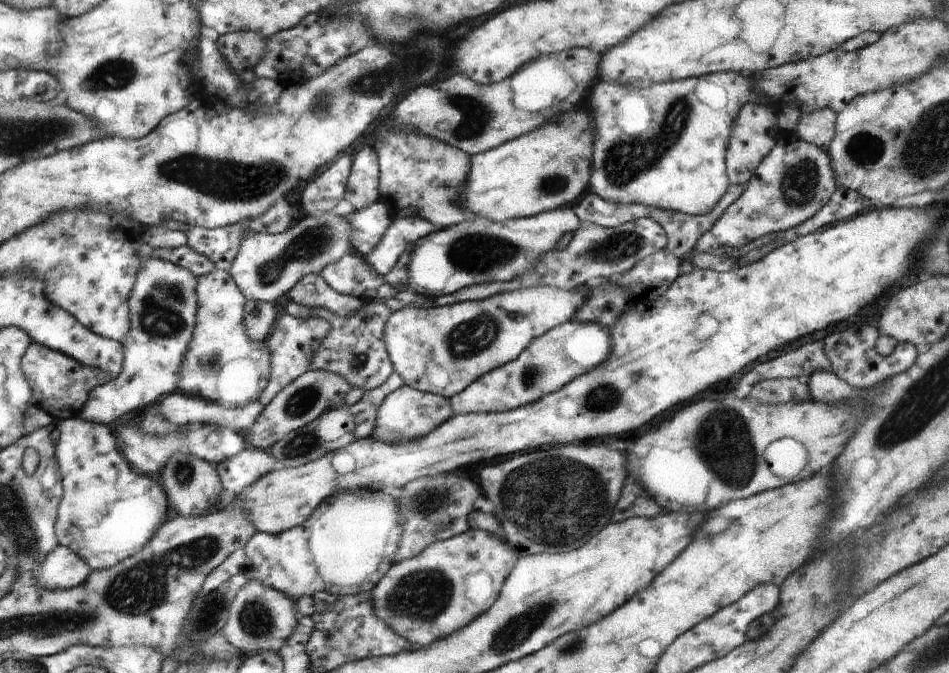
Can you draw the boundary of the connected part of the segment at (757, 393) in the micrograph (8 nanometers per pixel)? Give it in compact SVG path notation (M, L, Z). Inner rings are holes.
M796 377L789 379L768 379L757 382L751 388L748 397L752 396L760 402L784 404L800 402L811 398L809 386Z

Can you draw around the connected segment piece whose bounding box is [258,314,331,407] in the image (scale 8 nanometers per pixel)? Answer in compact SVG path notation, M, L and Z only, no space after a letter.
M288 314L274 322L270 336L265 343L271 350L271 371L266 388L260 393L258 401L265 407L287 384L304 374L309 368L313 352L319 342L330 332L331 322L322 317L296 318Z

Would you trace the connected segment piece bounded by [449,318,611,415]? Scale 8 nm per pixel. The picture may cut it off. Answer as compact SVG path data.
M574 318L535 338L518 358L483 374L462 392L451 396L452 413L501 413L536 402L601 365L610 354L610 349L609 327Z

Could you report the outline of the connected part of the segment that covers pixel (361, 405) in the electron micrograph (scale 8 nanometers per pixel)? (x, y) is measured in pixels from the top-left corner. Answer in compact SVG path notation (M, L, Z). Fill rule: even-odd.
M393 370L392 374L379 387L364 391L360 400L348 407L357 422L355 433L358 439L365 439L371 436L382 401L388 394L399 389L404 384L405 382L400 374Z

